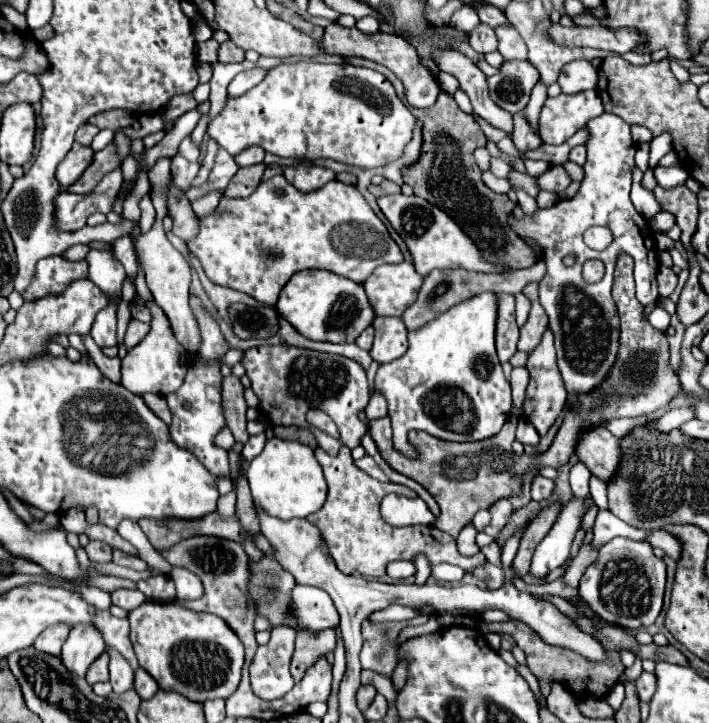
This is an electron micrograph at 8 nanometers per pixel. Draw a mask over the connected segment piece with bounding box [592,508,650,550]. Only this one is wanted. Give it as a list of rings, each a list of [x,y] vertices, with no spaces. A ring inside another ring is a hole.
[[[598,510],[596,524],[594,524],[594,538],[592,538],[592,548],[600,550],[606,542],[610,542],[616,536],[628,536],[632,540],[646,540],[650,536],[650,530],[644,528],[632,528],[626,522],[620,522],[610,510]]]

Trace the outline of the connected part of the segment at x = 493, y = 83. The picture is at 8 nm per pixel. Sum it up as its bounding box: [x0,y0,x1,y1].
[488,62,538,114]

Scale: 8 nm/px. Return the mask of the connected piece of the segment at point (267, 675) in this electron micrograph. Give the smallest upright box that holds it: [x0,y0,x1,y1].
[250,626,296,698]

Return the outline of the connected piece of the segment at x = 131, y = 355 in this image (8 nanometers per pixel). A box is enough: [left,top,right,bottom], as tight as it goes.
[122,261,188,396]

